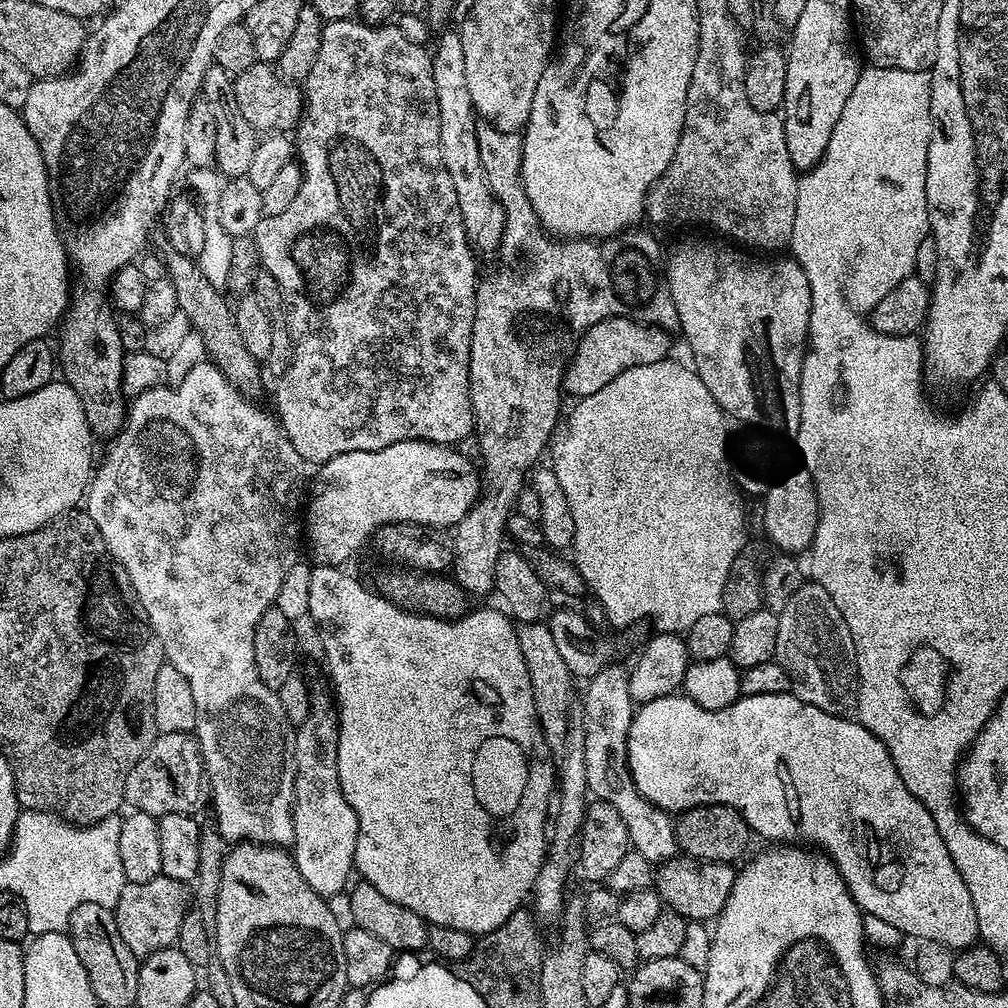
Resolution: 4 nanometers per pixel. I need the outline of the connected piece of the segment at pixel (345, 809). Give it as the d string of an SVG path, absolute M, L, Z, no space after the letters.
M327 691L324 692L312 692L308 716L295 729L292 821L298 870L319 896L327 898L345 891L348 875L353 875L358 818L354 810L350 810L350 802L346 802L338 782L338 730L334 700Z

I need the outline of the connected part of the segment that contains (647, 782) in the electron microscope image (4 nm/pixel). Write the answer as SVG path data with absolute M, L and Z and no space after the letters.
M791 691L782 694L741 696L730 707L722 710L706 710L683 694L654 698L639 705L632 716L628 736L628 770L634 786L641 795L653 807L660 808L666 813L679 814L685 812L687 808L697 808L703 804L723 804L725 808L735 808L755 835L757 832L762 839L768 840L764 842L783 842L788 846L799 844L819 846L832 861L832 865L842 874L861 913L882 918L891 926L897 927L905 937L916 936L917 941L942 942L942 946L950 946L953 950L973 947L977 943L980 931L974 910L974 898L970 898L970 890L966 890L966 882L962 874L958 874L958 866L954 866L954 858L950 858L950 850L946 850L946 842L942 842L942 834L938 834L938 826L934 826L934 818L930 810L922 806L922 802L918 802L918 798L914 798L910 790L906 790L890 758L890 750L886 750L884 743L874 734L870 734L870 730L866 730L866 726L862 726L859 720L844 719L848 718L841 718L835 712L827 712L818 706L810 706L802 702Z

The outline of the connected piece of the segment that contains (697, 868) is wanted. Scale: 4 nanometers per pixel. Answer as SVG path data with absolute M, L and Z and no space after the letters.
M675 858L661 863L654 872L654 891L671 911L689 922L712 922L730 898L737 869L728 862Z

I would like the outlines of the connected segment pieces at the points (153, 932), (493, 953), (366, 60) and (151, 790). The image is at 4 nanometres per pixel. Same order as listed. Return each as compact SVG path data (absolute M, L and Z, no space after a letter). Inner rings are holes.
M163 874L145 884L125 883L114 909L118 934L122 934L122 942L126 942L130 954L138 958L173 947L182 926L182 918L189 910L189 885L183 880L175 880Z
M521 910L510 914L498 930L484 933L473 943L472 953L459 961L458 972L478 994L512 994L510 990L510 968L516 974L516 990L522 994L540 994L540 967L544 961L545 949L532 929L534 916L531 911Z
M359 19L330 20L324 24L322 30L322 46L318 46L318 58L314 58L314 66L310 66L310 74L302 81L302 91L306 97L304 102L304 114L299 124L294 129L294 152L298 157L298 163L304 173L298 195L294 197L294 203L290 205L288 216L264 216L258 222L254 237L256 239L260 263L265 273L272 275L274 283L280 287L284 295L282 307L284 317L288 320L288 332L292 335L292 355L283 369L284 377L276 384L276 412L278 423L288 436L288 441L298 450L305 465L321 466L328 460L351 451L378 451L394 443L406 442L407 440L427 440L430 443L456 446L464 435L473 431L472 403L468 393L468 367L470 366L470 334L474 330L474 306L476 305L476 286L478 283L478 271L476 272L476 260L474 249L468 242L466 226L462 222L462 214L458 206L458 193L454 190L454 182L446 171L446 162L442 162L442 146L440 145L440 119L438 118L438 94L434 86L434 72L432 70L432 57L425 45L414 45L402 34L397 26L373 26L365 24ZM315 212L321 212L324 220L312 220Z
M162 732L138 758L126 778L124 804L129 809L157 818L166 814L192 814L206 796L206 773L200 759L200 746L187 732Z

